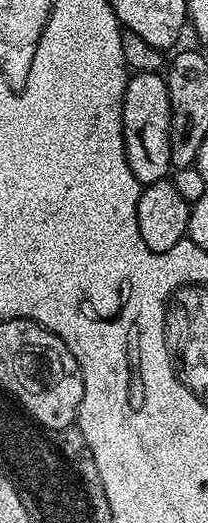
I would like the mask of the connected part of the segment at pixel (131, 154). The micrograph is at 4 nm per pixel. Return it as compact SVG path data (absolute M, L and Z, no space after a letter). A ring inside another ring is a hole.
M133 72L123 94L123 142L127 166L142 184L154 184L171 172L171 98L161 72Z

